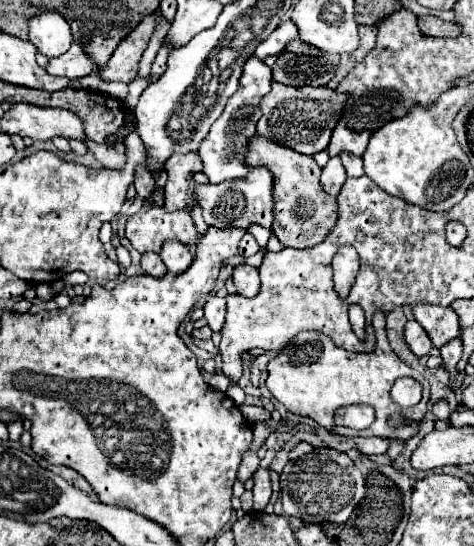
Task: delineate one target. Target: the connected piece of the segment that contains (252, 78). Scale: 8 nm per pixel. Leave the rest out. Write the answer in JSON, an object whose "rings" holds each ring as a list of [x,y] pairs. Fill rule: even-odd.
{"rings":[[[250,56],[244,64],[238,90],[226,102],[222,116],[212,124],[210,134],[206,136],[206,140],[202,140],[202,148],[198,150],[202,164],[204,164],[204,174],[208,176],[210,184],[218,184],[218,182],[224,182],[228,178],[246,176],[248,166],[240,164],[242,162],[240,156],[246,152],[246,144],[256,132],[256,122],[258,122],[258,116],[260,116],[258,104],[270,92],[270,84],[272,84],[272,68],[268,68],[260,58]]]}

